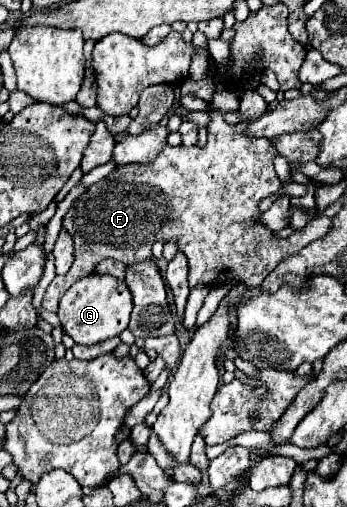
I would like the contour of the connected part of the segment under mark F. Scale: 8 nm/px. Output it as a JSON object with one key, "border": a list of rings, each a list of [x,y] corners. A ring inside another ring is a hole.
{"border":[[[217,92],[213,104],[219,112],[211,114],[213,120],[208,125],[209,142],[205,148],[165,148],[159,158],[149,164],[117,166],[109,176],[89,186],[85,194],[73,202],[63,218],[63,228],[73,236],[75,262],[71,270],[61,276],[61,282],[49,284],[43,298],[45,310],[55,312],[61,296],[73,286],[73,282],[93,274],[97,262],[103,258],[113,258],[131,264],[125,272],[125,284],[135,302],[131,312],[133,334],[141,338],[165,336],[173,332],[175,318],[173,314],[167,314],[171,308],[165,300],[163,278],[157,264],[143,262],[151,258],[151,244],[155,240],[179,242],[179,248],[189,258],[191,288],[197,284],[215,286],[217,282],[227,282],[235,268],[235,278],[241,278],[241,282],[253,290],[261,286],[263,278],[283,258],[297,254],[297,250],[329,232],[331,219],[327,216],[316,217],[287,240],[273,238],[269,228],[253,222],[259,216],[259,200],[281,188],[281,180],[273,168],[277,152],[269,138],[247,138],[245,124],[229,126],[223,120],[221,112],[239,109],[239,99],[234,92]],[[161,306],[165,306],[165,314],[157,314]]]}

